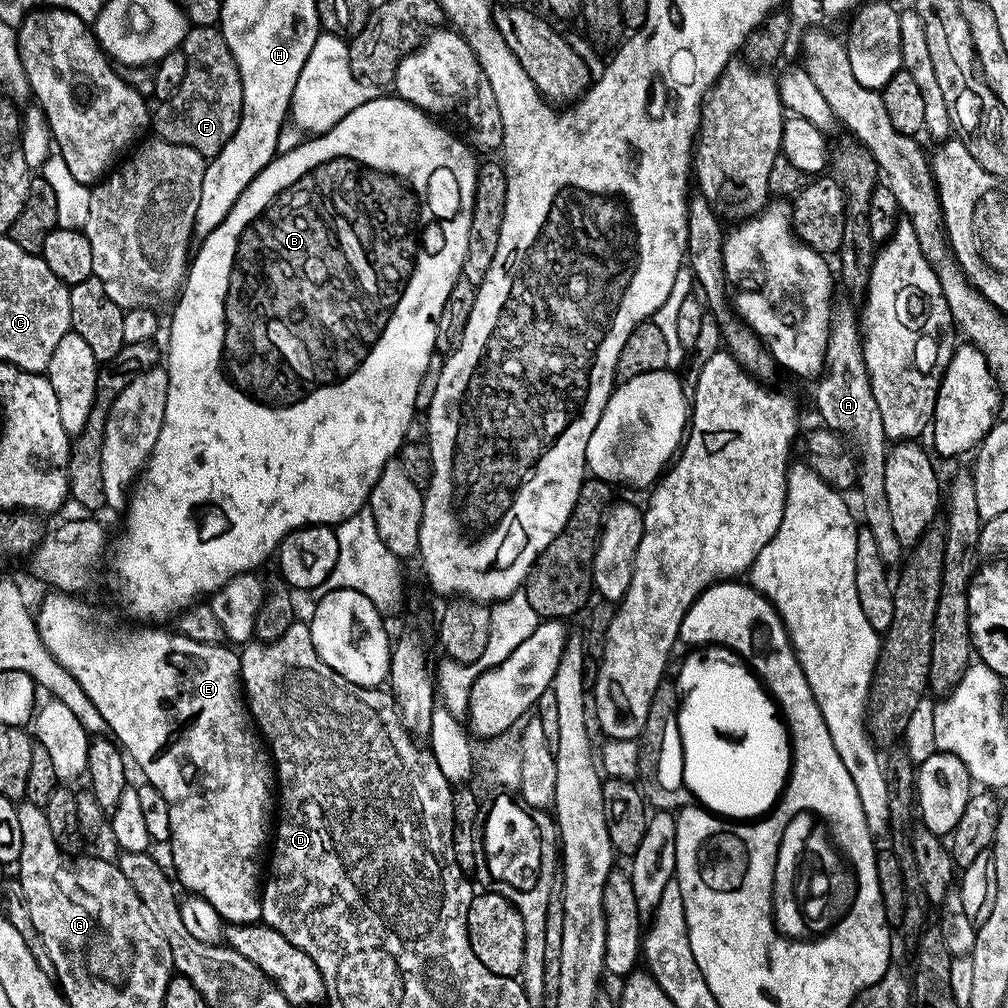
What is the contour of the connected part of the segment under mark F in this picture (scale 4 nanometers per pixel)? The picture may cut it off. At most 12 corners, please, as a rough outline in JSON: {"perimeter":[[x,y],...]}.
{"perimeter":[[189,27],[186,78],[159,139],[211,158],[240,125],[242,78],[219,27]]}

